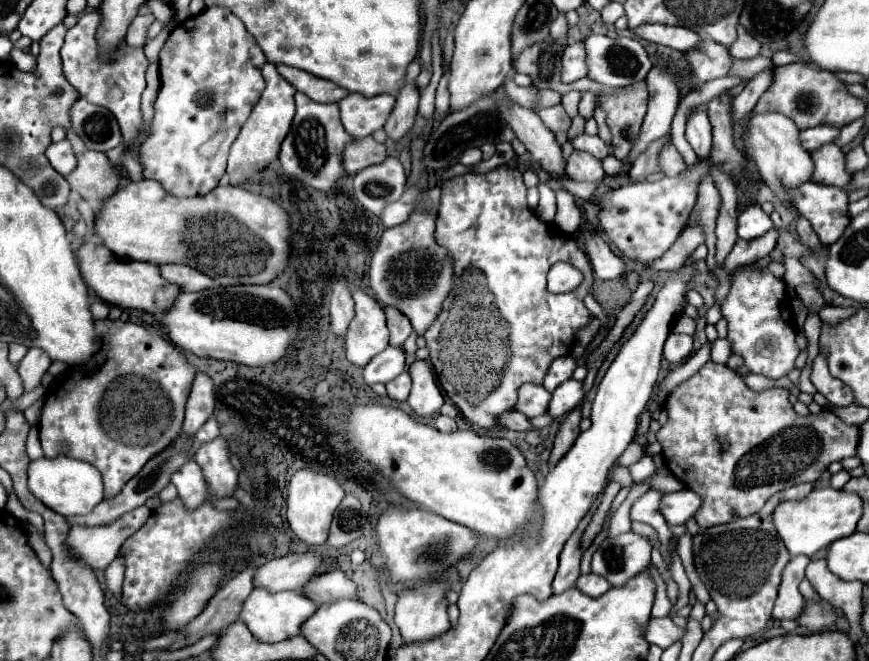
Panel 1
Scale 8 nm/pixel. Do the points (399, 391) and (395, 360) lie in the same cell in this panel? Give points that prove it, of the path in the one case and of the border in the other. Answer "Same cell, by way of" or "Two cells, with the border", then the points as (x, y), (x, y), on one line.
Two cells, with the border (386, 384), (392, 381), (392, 379), (396, 379), (398, 375), (401, 375), (405, 370), (407, 370)

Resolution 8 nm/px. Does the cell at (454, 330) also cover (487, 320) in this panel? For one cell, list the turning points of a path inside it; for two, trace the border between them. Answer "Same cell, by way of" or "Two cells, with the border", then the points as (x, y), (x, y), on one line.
Same cell, by way of (468, 319)

